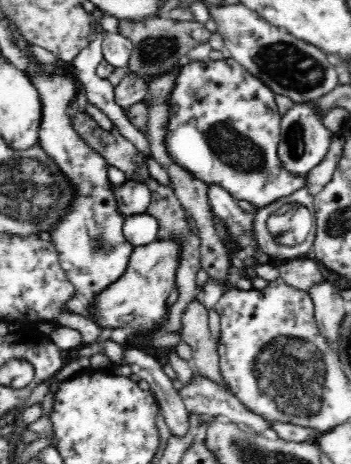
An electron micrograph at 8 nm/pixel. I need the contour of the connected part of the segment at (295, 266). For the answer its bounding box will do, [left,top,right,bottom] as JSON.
[277,257,326,292]

